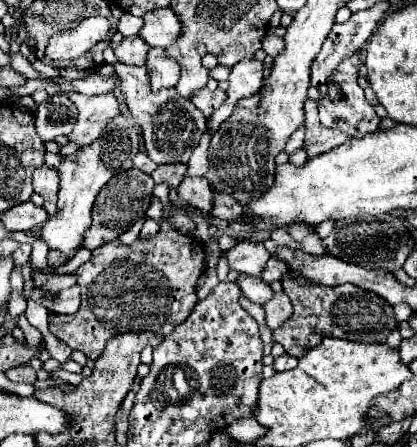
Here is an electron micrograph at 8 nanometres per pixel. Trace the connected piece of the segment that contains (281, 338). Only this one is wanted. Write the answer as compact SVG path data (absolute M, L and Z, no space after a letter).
M283 276L283 292L291 298L293 304L293 316L273 332L275 342L279 342L287 354L301 358L307 350L317 346L325 336L341 338L341 340L353 340L353 342L365 342L365 344L377 344L385 342L387 334L397 328L397 322L393 318L393 308L375 296L373 292L361 290L353 284L343 286L323 286L323 284L311 284L311 286L299 286L291 282L291 276Z

